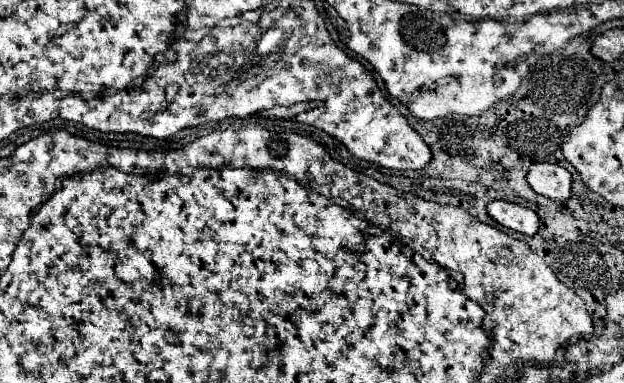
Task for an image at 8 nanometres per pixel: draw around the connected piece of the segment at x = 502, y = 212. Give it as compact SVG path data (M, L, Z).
M504 200L488 202L488 214L500 226L506 226L506 228L510 228L514 232L528 234L528 236L538 232L538 226L540 226L540 220L538 220L534 210L530 210L526 206L520 206L520 204L504 202Z

